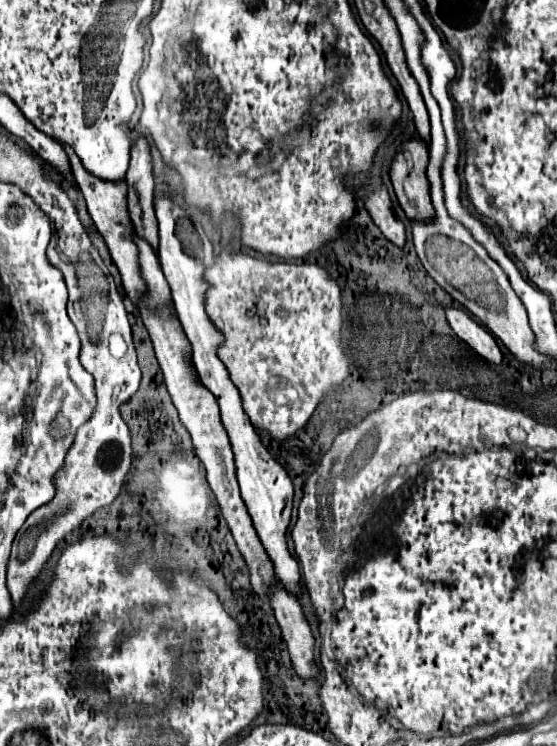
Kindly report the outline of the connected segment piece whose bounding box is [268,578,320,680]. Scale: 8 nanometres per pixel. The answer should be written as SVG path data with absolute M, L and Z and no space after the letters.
M278 578L270 590L268 602L276 614L278 626L282 630L282 638L288 644L294 672L302 680L316 680L320 670L314 660L314 636L310 624L302 614L302 606L298 604L298 600L294 600L294 596L290 596L284 590Z

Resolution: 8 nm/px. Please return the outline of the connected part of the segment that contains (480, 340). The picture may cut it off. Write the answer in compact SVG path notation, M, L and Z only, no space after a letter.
M446 308L446 316L448 316L448 322L450 322L452 330L476 354L480 354L484 360L488 360L492 364L502 362L502 352L500 352L494 336L482 324L478 324L472 316L468 316L464 310L458 310L458 308Z

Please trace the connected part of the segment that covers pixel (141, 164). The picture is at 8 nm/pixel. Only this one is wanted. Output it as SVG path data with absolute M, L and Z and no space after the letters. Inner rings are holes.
M140 138L132 148L126 184L128 184L128 212L132 224L138 236L148 244L152 244L152 248L158 252L158 224L154 216L154 176L148 144L144 138Z

